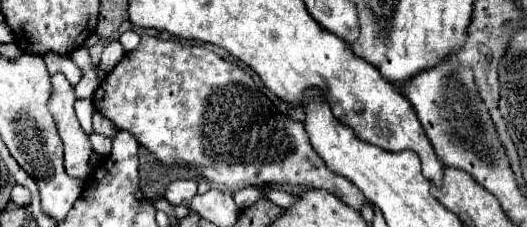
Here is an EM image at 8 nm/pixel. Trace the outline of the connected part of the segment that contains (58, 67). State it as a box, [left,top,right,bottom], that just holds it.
[45,53,81,85]

